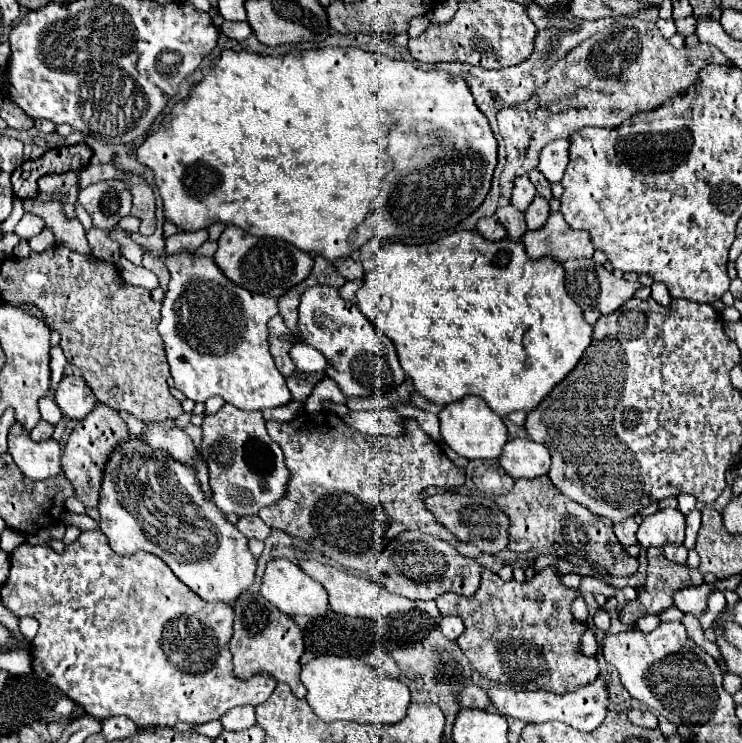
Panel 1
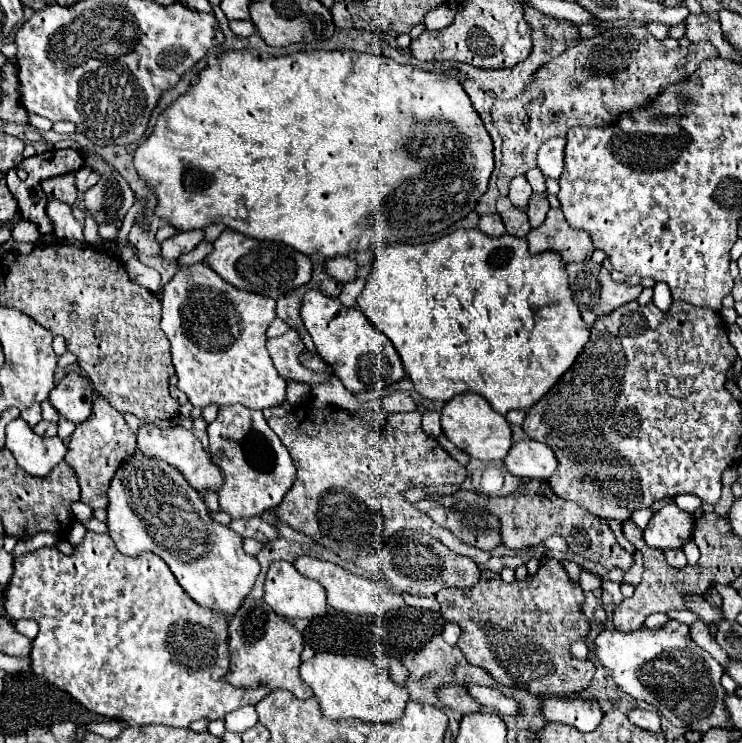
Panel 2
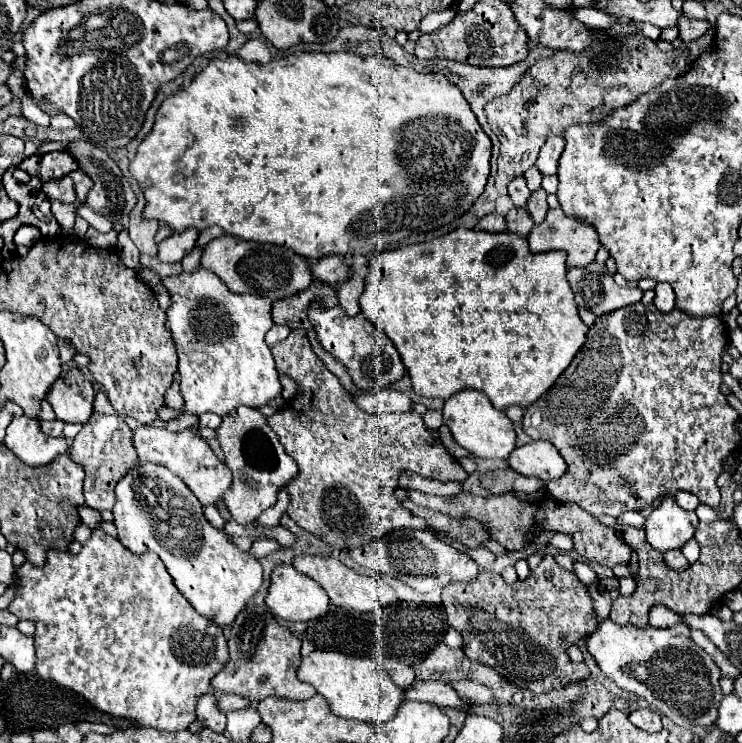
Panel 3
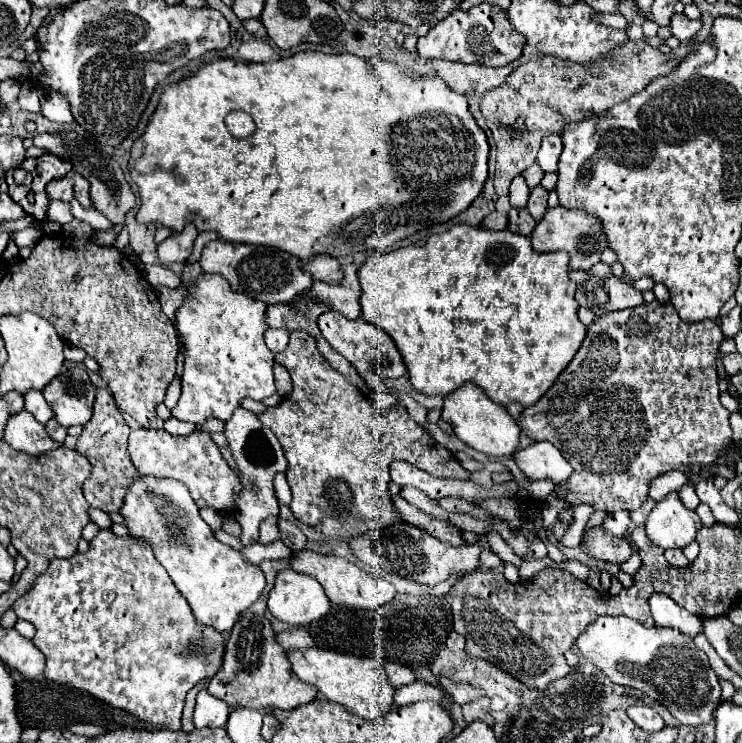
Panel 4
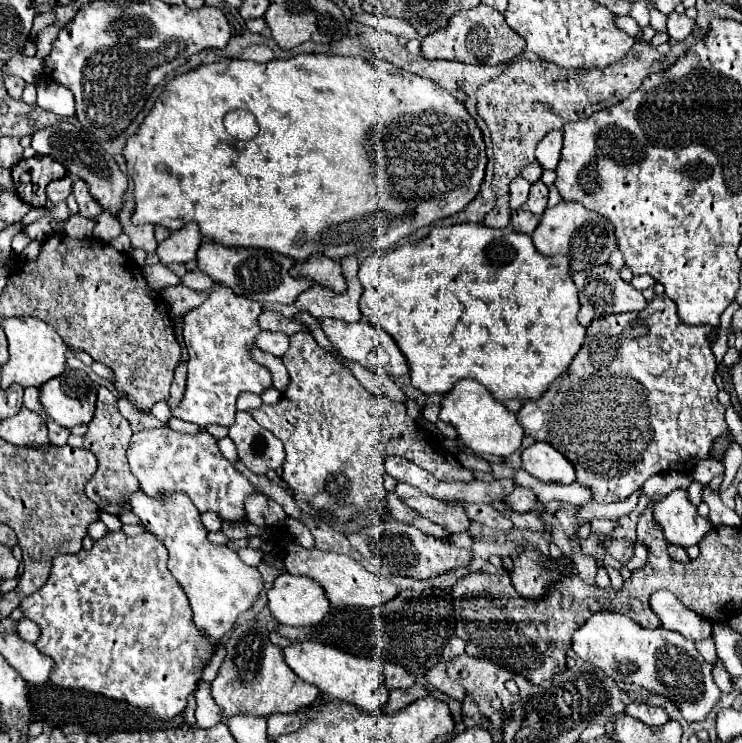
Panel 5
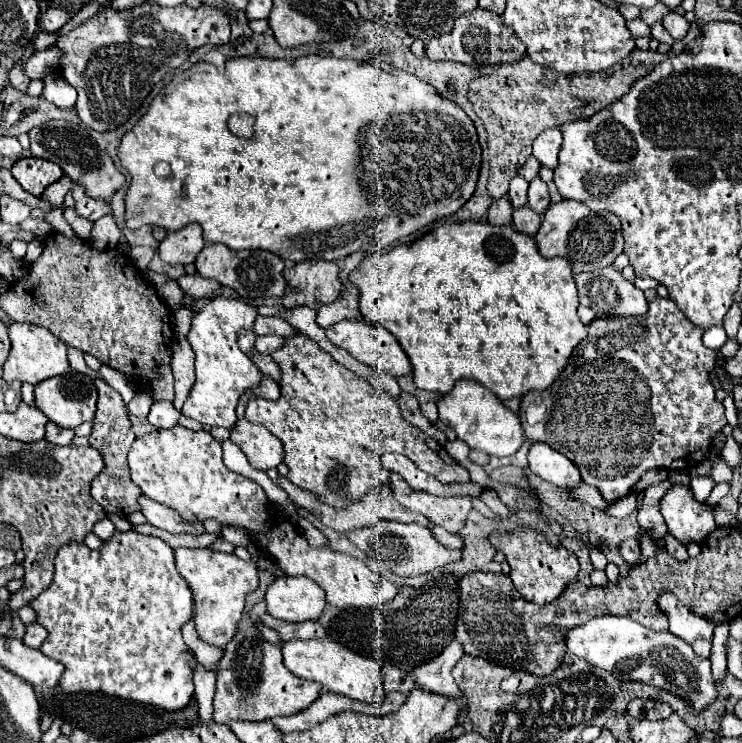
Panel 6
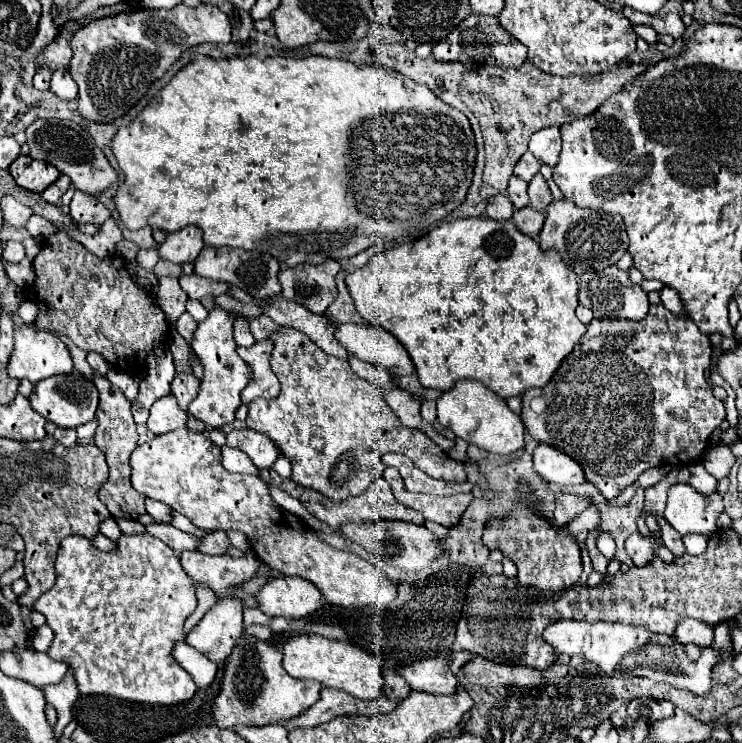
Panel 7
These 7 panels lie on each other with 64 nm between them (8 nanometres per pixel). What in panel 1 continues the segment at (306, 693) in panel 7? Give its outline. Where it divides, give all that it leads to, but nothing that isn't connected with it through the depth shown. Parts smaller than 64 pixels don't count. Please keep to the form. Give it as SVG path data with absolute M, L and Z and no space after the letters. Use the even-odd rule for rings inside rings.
M244 592L244 596L236 600L234 634L230 640L230 652L234 656L232 674L236 678L248 680L256 674L268 674L276 682L288 684L296 698L306 696L306 688L300 682L300 656L304 652L302 632L290 616L284 616L280 610L272 608L272 604L268 604L260 594L254 596L250 592Z

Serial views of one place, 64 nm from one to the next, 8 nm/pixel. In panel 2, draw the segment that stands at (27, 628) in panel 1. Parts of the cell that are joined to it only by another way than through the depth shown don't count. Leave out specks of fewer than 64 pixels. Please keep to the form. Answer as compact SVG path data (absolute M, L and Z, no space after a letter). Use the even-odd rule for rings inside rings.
M18 620L14 622L16 630L28 638L36 638L36 632L38 632L38 624L34 620Z

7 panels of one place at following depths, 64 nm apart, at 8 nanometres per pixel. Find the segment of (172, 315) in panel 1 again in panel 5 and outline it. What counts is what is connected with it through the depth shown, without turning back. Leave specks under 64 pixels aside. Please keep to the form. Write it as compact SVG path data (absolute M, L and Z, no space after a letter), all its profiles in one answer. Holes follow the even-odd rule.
M156 264L156 266L144 266L144 276L148 280L150 286L176 286L178 284L178 276L172 274L166 266ZM216 284L208 296L208 300L204 304L200 304L198 308L190 310L184 320L184 342L188 348L188 384L186 384L186 394L180 402L178 408L172 410L172 414L176 418L188 420L198 424L200 428L206 428L210 424L218 424L218 426L226 426L230 428L234 424L234 414L236 414L236 398L240 396L240 392L256 392L260 394L264 388L268 388L272 384L270 372L256 364L250 354L248 354L248 346L254 344L256 334L260 332L258 328L258 316L262 314L262 306L254 300L248 300L244 296L236 296L230 288Z

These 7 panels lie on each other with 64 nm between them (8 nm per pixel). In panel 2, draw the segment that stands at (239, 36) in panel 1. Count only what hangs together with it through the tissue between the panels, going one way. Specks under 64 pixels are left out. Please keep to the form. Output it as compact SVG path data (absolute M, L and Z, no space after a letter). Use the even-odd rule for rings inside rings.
M232 20L232 22L230 22L230 28L232 28L232 32L234 32L236 36L240 36L240 38L248 38L248 36L252 36L252 34L256 32L252 20Z

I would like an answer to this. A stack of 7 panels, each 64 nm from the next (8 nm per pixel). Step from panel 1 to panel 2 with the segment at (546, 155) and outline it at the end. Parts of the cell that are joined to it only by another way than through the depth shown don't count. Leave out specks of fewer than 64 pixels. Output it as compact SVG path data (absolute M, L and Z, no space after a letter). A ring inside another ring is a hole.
M552 138L540 146L538 168L544 172L544 176L560 178L564 164L564 146L566 146L566 138Z

